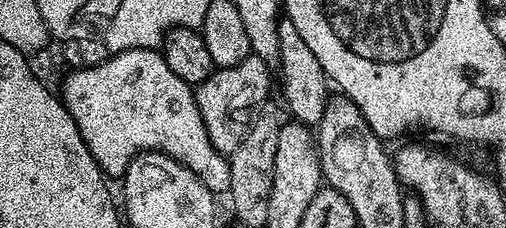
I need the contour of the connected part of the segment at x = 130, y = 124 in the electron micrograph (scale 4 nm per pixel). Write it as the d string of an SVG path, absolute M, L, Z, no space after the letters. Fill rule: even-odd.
M131 48L125 52L118 52L109 55L106 62L102 62L98 66L90 66L89 68L78 68L67 73L69 76L64 80L64 92L62 91L62 99L66 110L74 118L74 122L78 126L78 130L82 134L82 138L87 142L90 154L94 158L94 162L100 167L105 177L116 178L123 177L124 172L130 166L130 162L140 152L161 152L170 158L174 158L179 164L184 164L189 168L197 178L202 181L213 194L227 193L230 186L230 166L225 155L218 150L214 150L214 146L210 142L210 136L206 134L206 126L202 122L202 114L198 114L198 102L196 101L196 93L193 85L182 82L182 78L178 78L178 74L174 74L174 70L170 70L170 66L166 66L163 55L159 51L151 48Z

